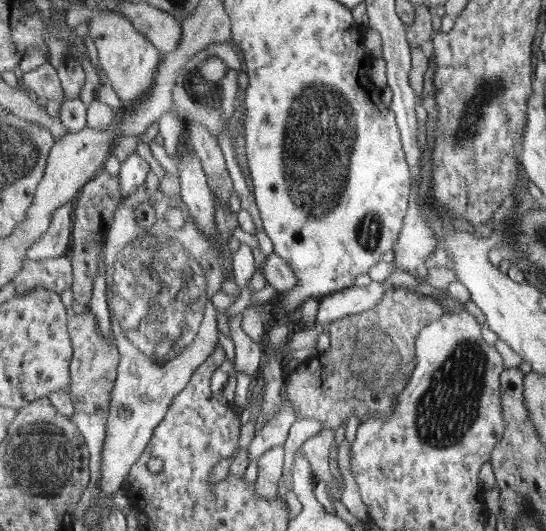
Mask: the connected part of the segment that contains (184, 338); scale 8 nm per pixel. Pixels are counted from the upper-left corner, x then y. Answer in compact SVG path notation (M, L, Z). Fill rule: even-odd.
M146 182L140 184L125 200L120 200L121 205L113 212L111 229L106 232L103 243L103 256L107 264L107 303L113 322L111 331L120 353L120 365L117 367L117 379L109 401L107 434L101 461L99 490L107 496L118 491L126 483L129 471L136 465L137 459L153 438L154 431L168 414L173 398L185 389L198 367L209 359L219 343L216 309L213 306L214 295L222 291L222 284L225 283L224 274L228 272L233 276L233 254L228 248L228 242L239 221L230 219L233 212L229 204L224 205L216 195L214 196L217 240L211 240L200 231L186 205L181 207L182 199L172 199L160 188L151 196L148 194ZM141 203L149 203L154 207L158 222L150 230L143 230L136 222L134 211Z

